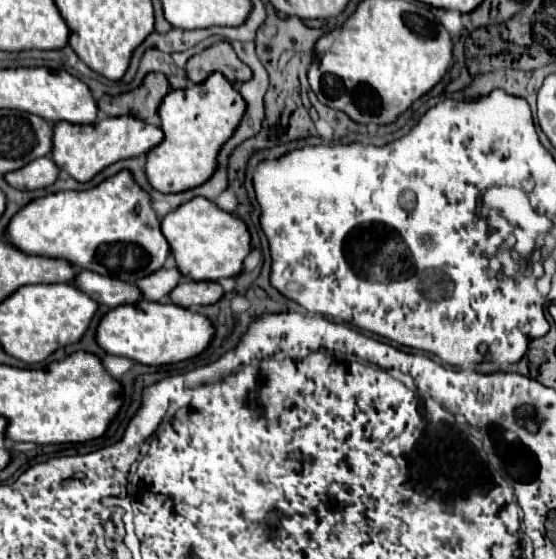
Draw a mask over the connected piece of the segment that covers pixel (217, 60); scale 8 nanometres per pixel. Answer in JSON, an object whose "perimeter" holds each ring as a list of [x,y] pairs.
{"perimeter":[[[216,42],[186,62],[190,82],[202,82],[212,72],[222,72],[232,84],[242,84],[252,76],[252,70],[236,56],[228,42]]]}

